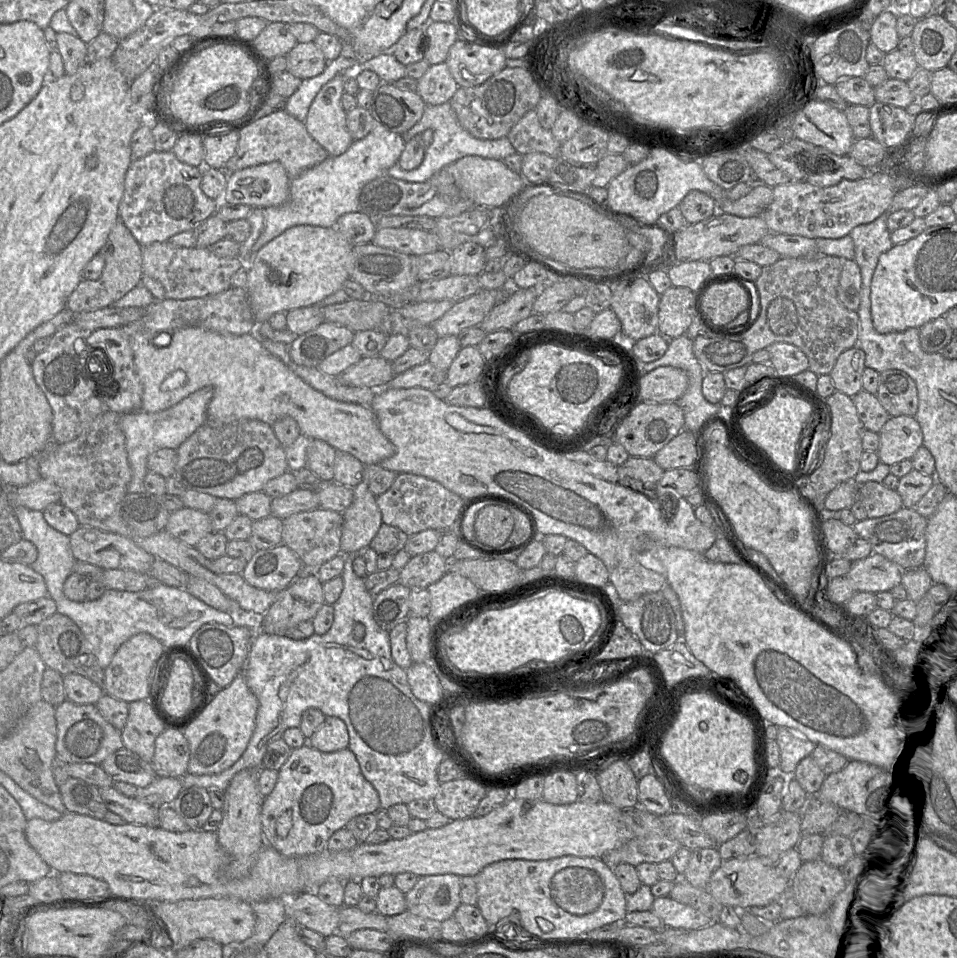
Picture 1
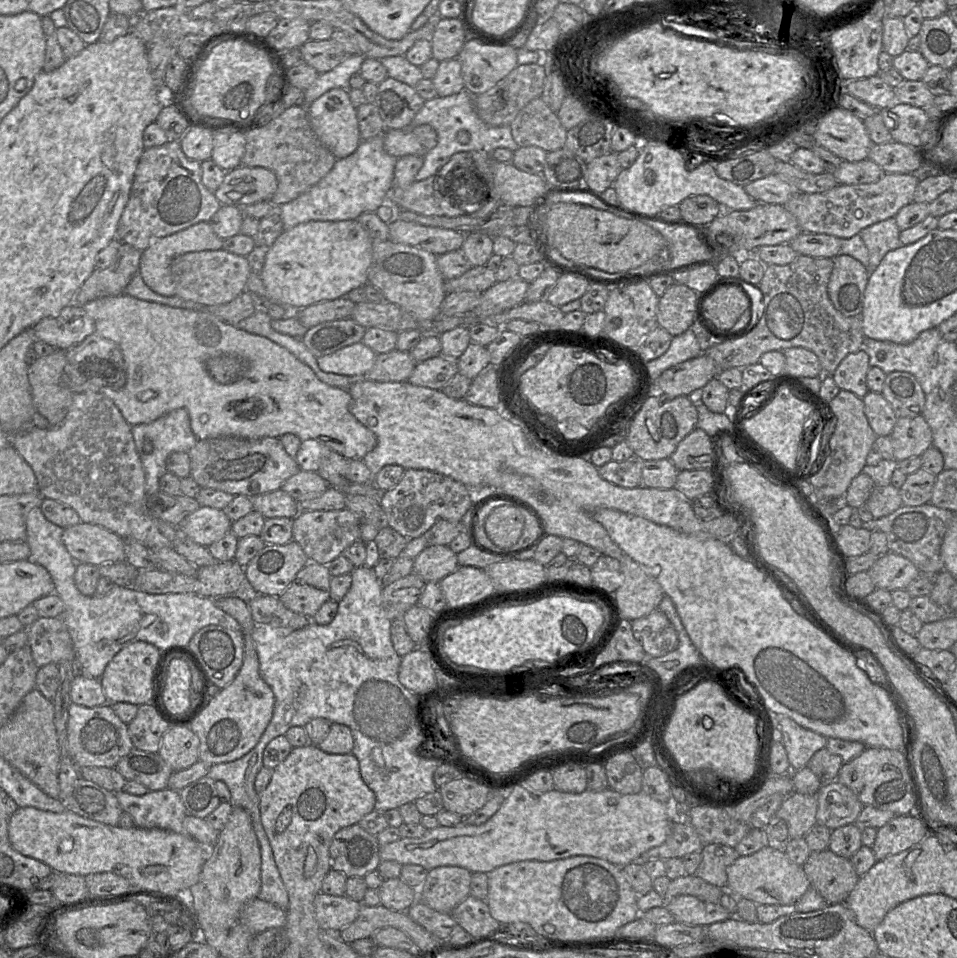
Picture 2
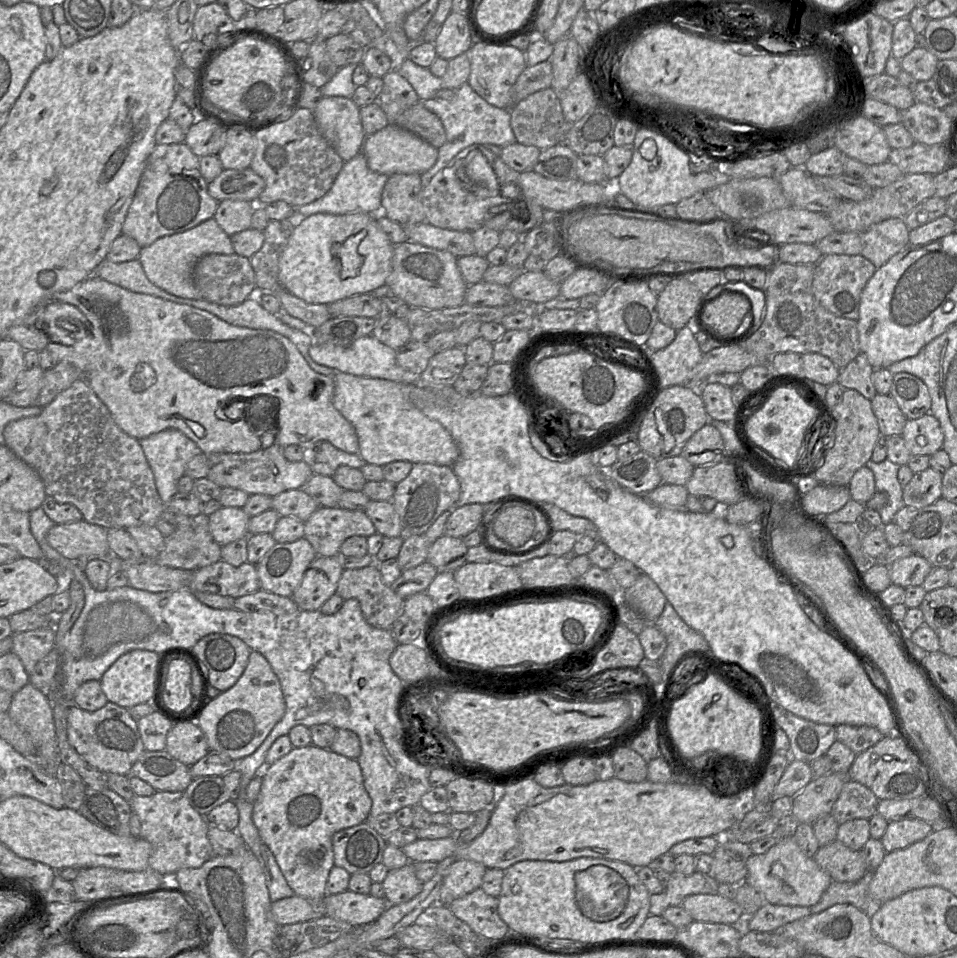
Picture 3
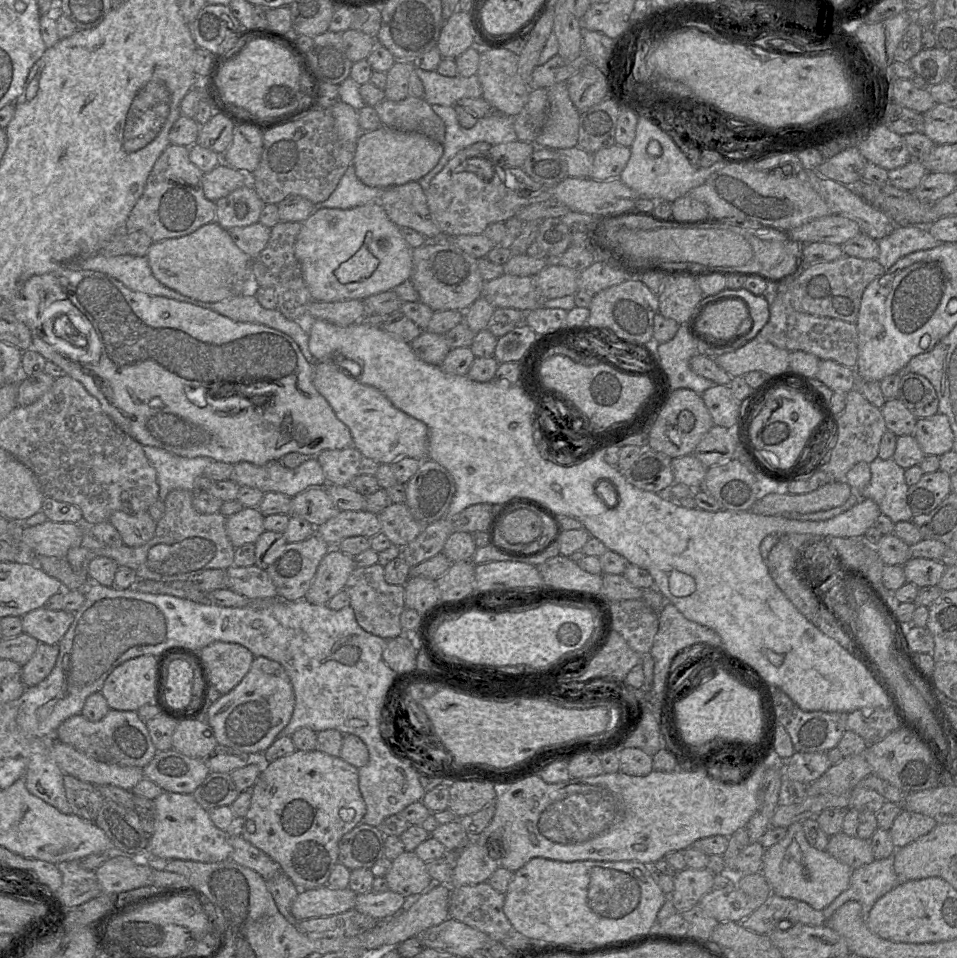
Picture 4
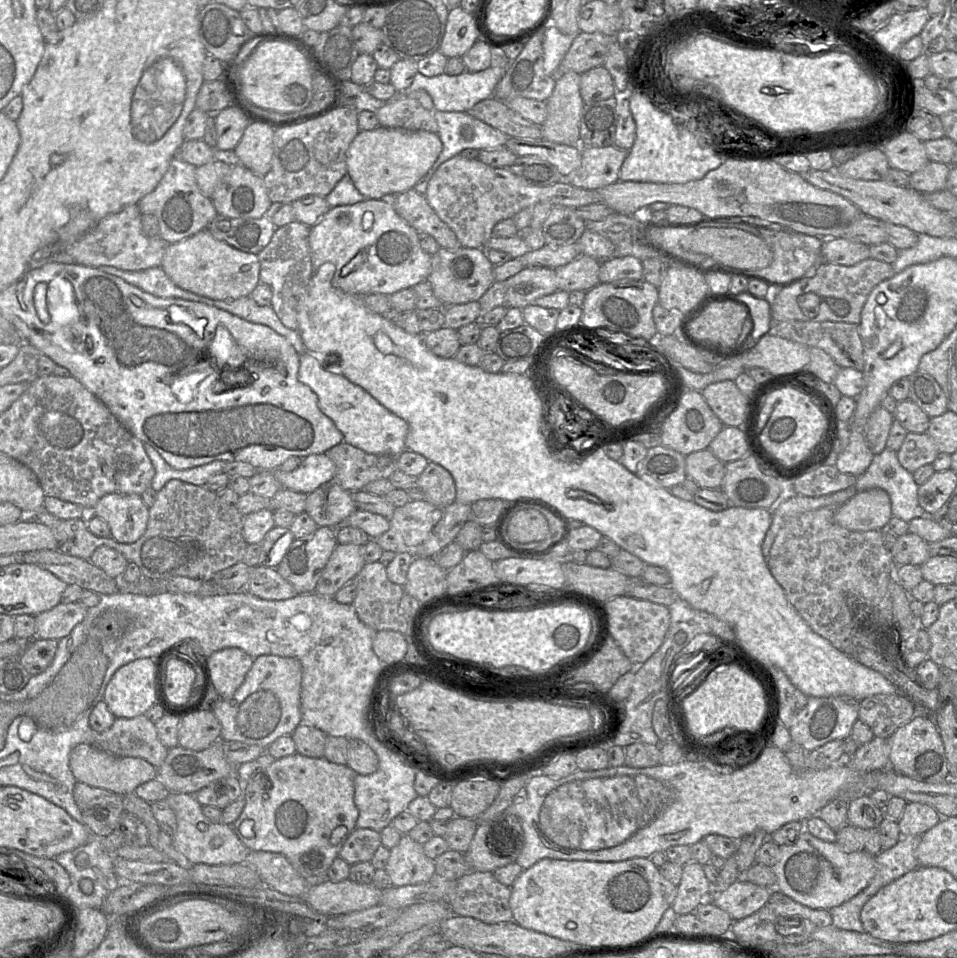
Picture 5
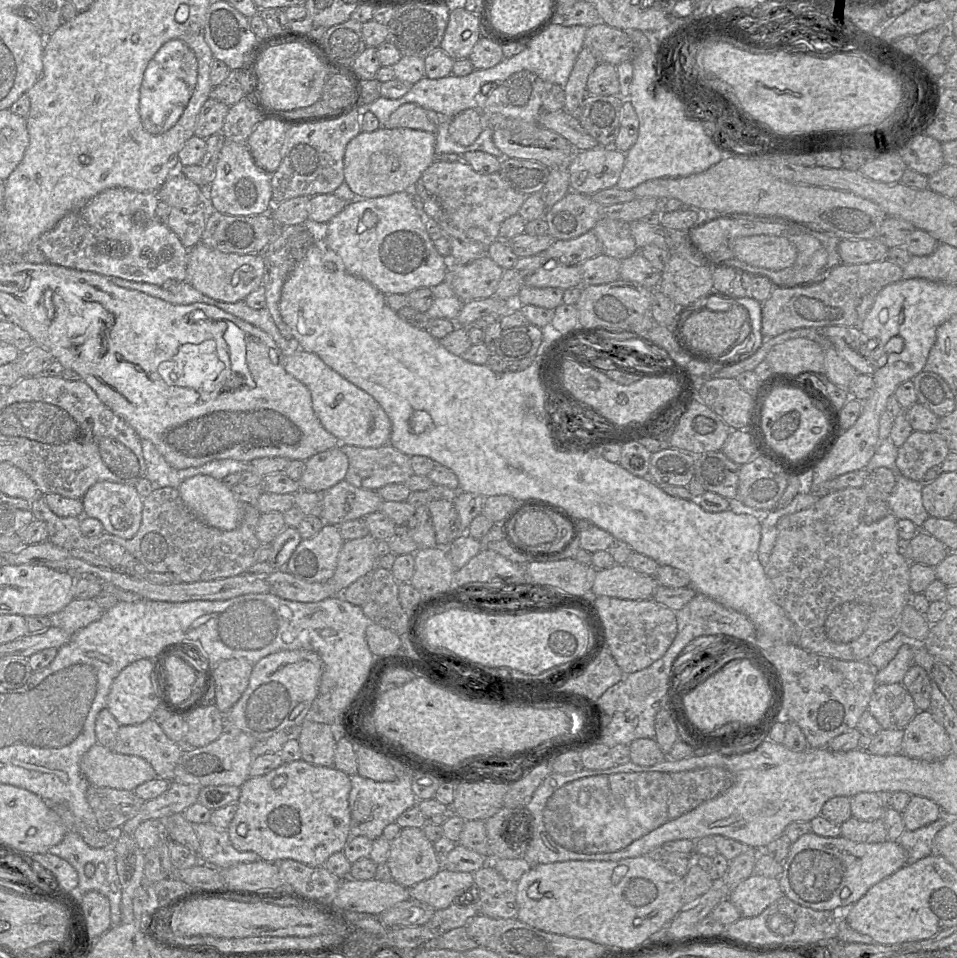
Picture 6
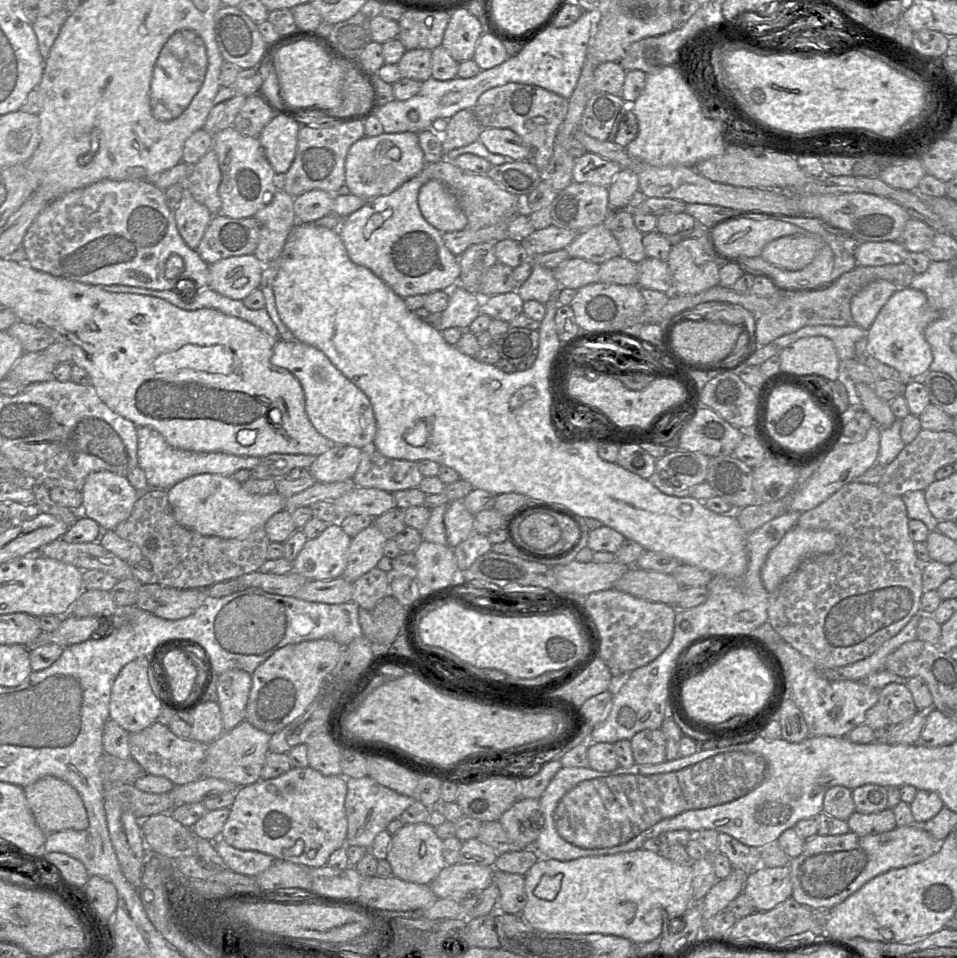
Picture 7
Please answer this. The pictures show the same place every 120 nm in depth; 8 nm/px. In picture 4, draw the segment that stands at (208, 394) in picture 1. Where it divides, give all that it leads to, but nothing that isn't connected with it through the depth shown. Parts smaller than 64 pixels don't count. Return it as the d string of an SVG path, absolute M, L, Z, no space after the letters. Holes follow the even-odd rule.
M144 445L144 453L157 471L159 499L165 500L174 489L193 490L195 479L212 463L210 457L186 458L153 446Z

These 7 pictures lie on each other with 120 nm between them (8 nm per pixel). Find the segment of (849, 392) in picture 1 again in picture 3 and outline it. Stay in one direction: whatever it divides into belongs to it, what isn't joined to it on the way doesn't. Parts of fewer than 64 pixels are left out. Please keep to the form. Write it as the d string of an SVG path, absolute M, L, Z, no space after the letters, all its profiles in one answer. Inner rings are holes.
M859 353L844 368L840 369L838 383L844 389L854 389L865 398L872 400L877 391L872 382L875 369L863 353Z

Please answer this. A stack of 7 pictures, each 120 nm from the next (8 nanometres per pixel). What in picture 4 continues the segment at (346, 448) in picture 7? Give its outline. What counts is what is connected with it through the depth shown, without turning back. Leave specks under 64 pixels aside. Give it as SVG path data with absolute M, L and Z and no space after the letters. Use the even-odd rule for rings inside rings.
M308 457L300 466L287 468L273 460L263 465L238 462L233 466L231 480L240 486L250 486L267 492L294 497L312 486L327 484L322 466L316 457Z

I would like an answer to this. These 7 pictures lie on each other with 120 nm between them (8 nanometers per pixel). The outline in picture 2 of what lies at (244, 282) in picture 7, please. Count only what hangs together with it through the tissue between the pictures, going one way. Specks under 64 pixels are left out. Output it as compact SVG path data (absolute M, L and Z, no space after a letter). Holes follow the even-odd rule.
M209 221L196 223L166 237L158 238L151 243L148 248L142 251L139 273L146 285L157 294L167 297L175 296L175 284L170 271L171 261L176 256L187 252L222 249L223 240L215 234Z

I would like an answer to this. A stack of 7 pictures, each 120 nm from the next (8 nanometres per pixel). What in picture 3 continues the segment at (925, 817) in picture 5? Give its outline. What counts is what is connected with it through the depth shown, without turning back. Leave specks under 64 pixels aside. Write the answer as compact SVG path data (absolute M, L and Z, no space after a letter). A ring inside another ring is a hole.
M903 819L889 822L880 840L889 853L923 840L932 831L933 827L922 819Z

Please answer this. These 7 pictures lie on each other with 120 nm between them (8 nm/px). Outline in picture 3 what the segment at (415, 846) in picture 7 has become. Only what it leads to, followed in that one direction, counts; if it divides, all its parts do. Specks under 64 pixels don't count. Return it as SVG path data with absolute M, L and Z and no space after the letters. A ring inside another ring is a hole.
M413 862L400 868L389 869L382 882L384 898L388 905L407 902L419 894L423 884L415 875Z

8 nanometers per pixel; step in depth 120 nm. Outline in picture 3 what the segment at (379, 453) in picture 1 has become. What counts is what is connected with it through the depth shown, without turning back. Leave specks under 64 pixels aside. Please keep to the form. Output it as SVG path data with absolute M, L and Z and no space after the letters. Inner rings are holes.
M90 276L87 279L85 279L84 281L82 281L82 282L76 284L75 286L73 286L71 289L55 294L54 297L52 298L52 301L44 303L40 307L38 307L33 313L35 313L36 316L40 316L40 324L43 324L43 323L46 324L46 333L49 337L49 343L47 344L45 349L48 350L50 352L50 354L52 355L52 357L57 359L58 362L67 362L67 363L70 363L70 364L74 365L76 368L78 368L82 372L83 378L87 381L87 383L89 383L90 387L95 392L95 394L98 396L98 398L108 408L108 410L109 410L114 422L117 424L117 426L122 431L124 431L126 434L128 434L129 436L131 436L133 438L136 438L137 440L141 440L141 439L146 438L146 437L148 437L152 434L156 434L156 433L159 433L159 432L167 430L167 429L175 429L175 430L178 430L178 431L182 432L189 439L194 441L197 444L197 446L201 449L203 454L252 453L252 452L255 452L257 450L262 449L263 435L268 433L268 435L270 435L270 437L274 438L275 444L278 444L282 448L284 448L288 445L293 445L293 444L298 445L302 448L305 448L305 447L308 447L308 446L310 446L310 445L312 445L312 444L314 444L318 441L327 441L327 442L331 443L334 447L336 447L336 448L338 448L338 449L340 449L344 452L347 452L347 453L350 453L350 454L358 454L359 453L359 441L358 441L358 437L357 437L355 428L333 405L333 394L334 394L334 389L335 389L334 379L329 377L329 376L319 375L313 369L311 369L311 367L308 365L308 363L306 362L304 357L301 355L301 353L299 352L297 347L288 338L286 338L285 336L283 336L281 334L278 334L278 333L276 333L274 331L271 331L271 330L251 329L251 328L231 325L231 324L223 321L222 319L220 319L219 317L215 316L214 314L212 314L208 311L198 309L196 307L192 307L192 306L187 305L187 304L175 303L175 302L172 302L172 301L169 301L169 300L166 300L166 299L156 297L154 295L132 292L132 291L124 289L124 288L122 288L118 285L112 284L112 283L106 281L106 280L103 280L103 279L101 279L97 276ZM69 312L70 313L76 313L76 319L79 320L79 325L80 325L80 322L81 322L85 326L85 329L87 331L88 331L88 327L85 324L85 317L83 315L85 315L87 320L90 322L91 332L88 332L88 348L87 348L87 341L74 341L71 338L68 338L65 335L62 335L62 333L65 332L65 327L63 326L63 318L65 316L69 316ZM263 400L265 400L267 402L270 402L270 404L272 404L271 416L267 420L266 420L266 417L258 416L258 412L256 412L256 413L254 412L255 406L258 403L261 403ZM236 408L239 408L242 411L241 418L238 419L238 420L228 419L227 415L224 412L227 412L227 410L234 410Z

